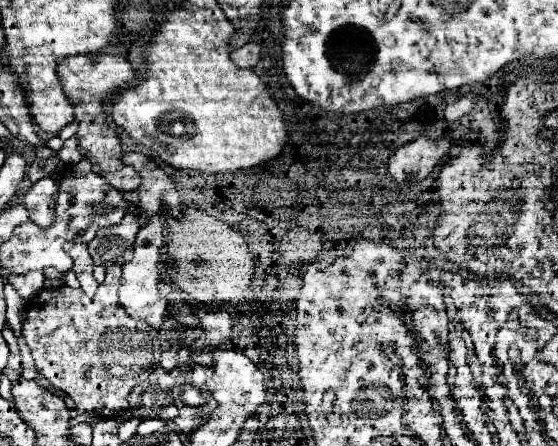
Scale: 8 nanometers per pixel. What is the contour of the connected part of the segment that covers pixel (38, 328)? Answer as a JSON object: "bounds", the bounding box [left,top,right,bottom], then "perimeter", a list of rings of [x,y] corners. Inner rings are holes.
{"bounds":[22,265,162,415],"perimeter":[[[118,265],[108,267],[104,283],[98,287],[94,297],[86,297],[82,289],[70,289],[66,285],[58,289],[44,289],[34,295],[28,303],[28,319],[22,323],[22,335],[32,351],[36,361],[36,371],[46,377],[54,389],[68,393],[74,399],[76,409],[80,413],[98,413],[98,415],[114,415],[128,409],[128,393],[134,385],[144,383],[154,373],[154,367],[160,363],[162,347],[158,341],[158,331],[148,327],[144,321],[136,321],[120,309],[118,301],[118,285],[120,285],[122,269]]]}

